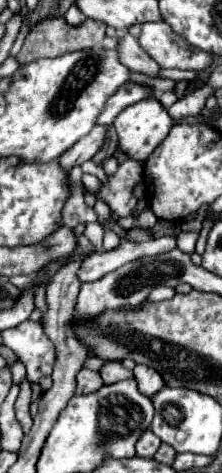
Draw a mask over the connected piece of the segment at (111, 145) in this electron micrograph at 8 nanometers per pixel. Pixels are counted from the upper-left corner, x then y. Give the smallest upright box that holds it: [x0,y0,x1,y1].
[93,127,117,165]

